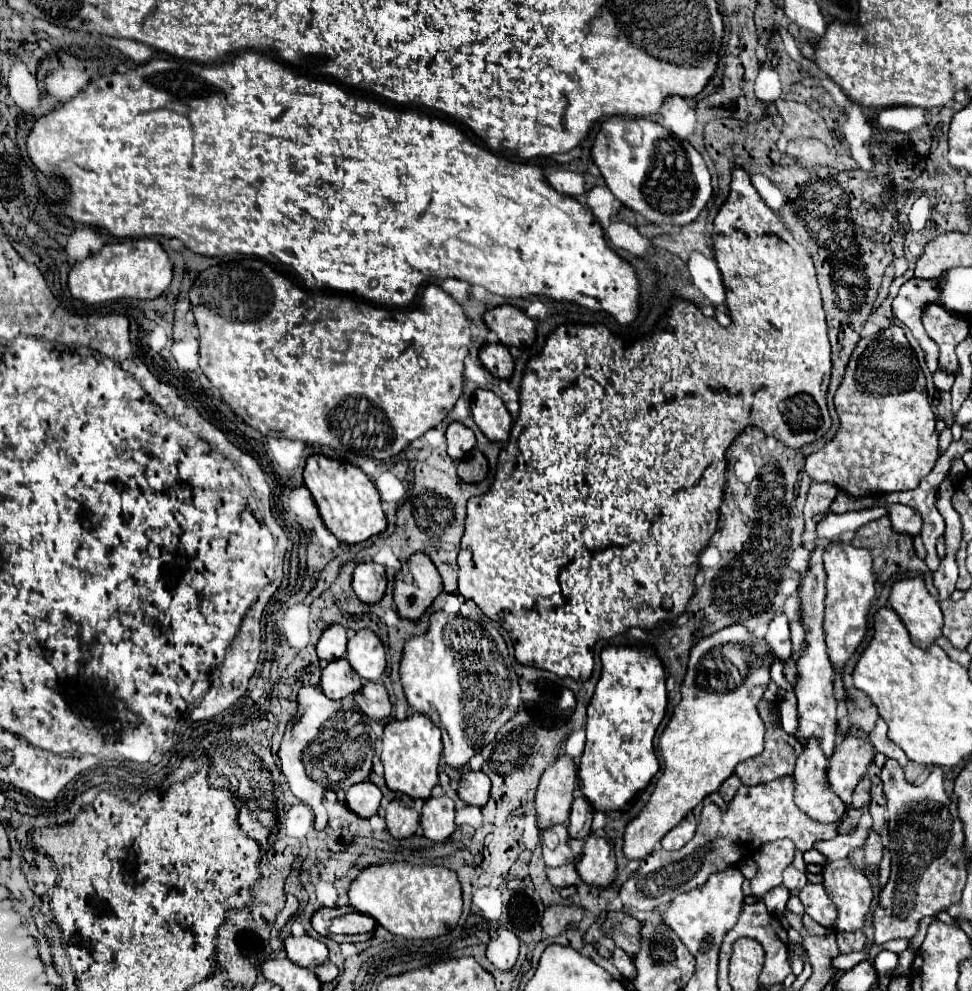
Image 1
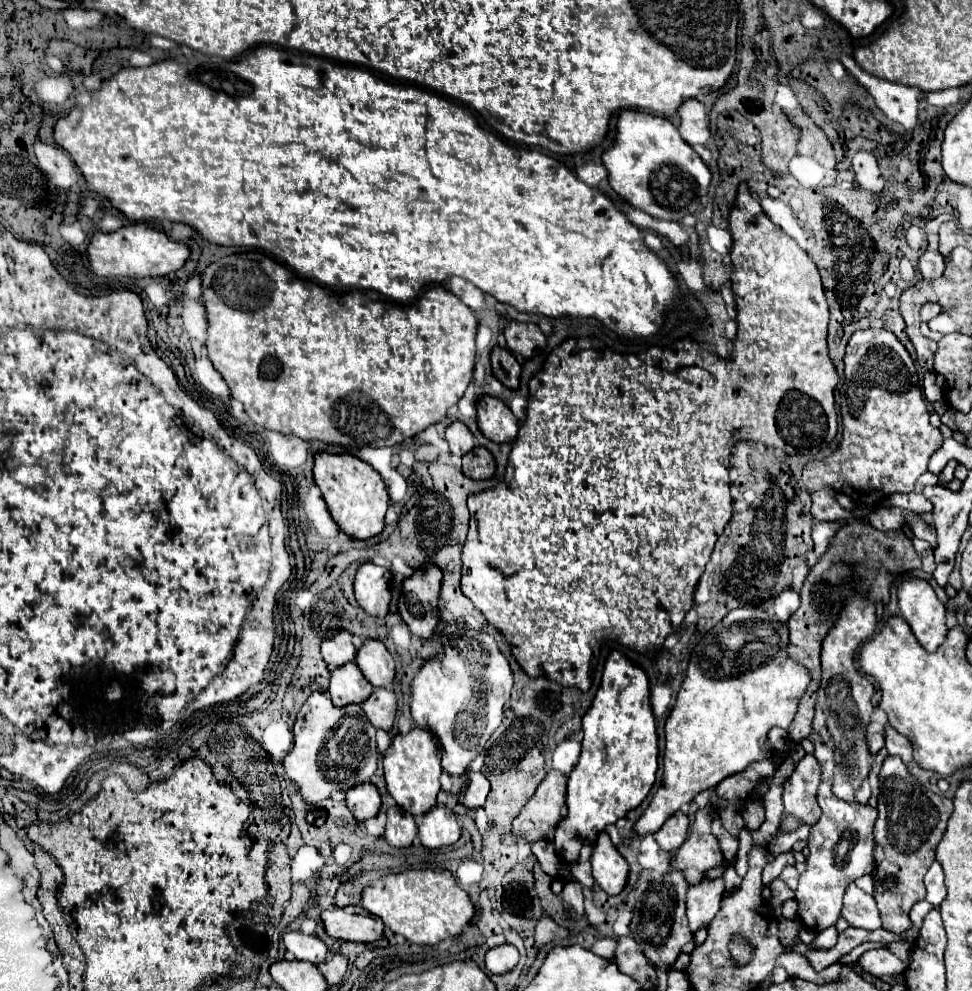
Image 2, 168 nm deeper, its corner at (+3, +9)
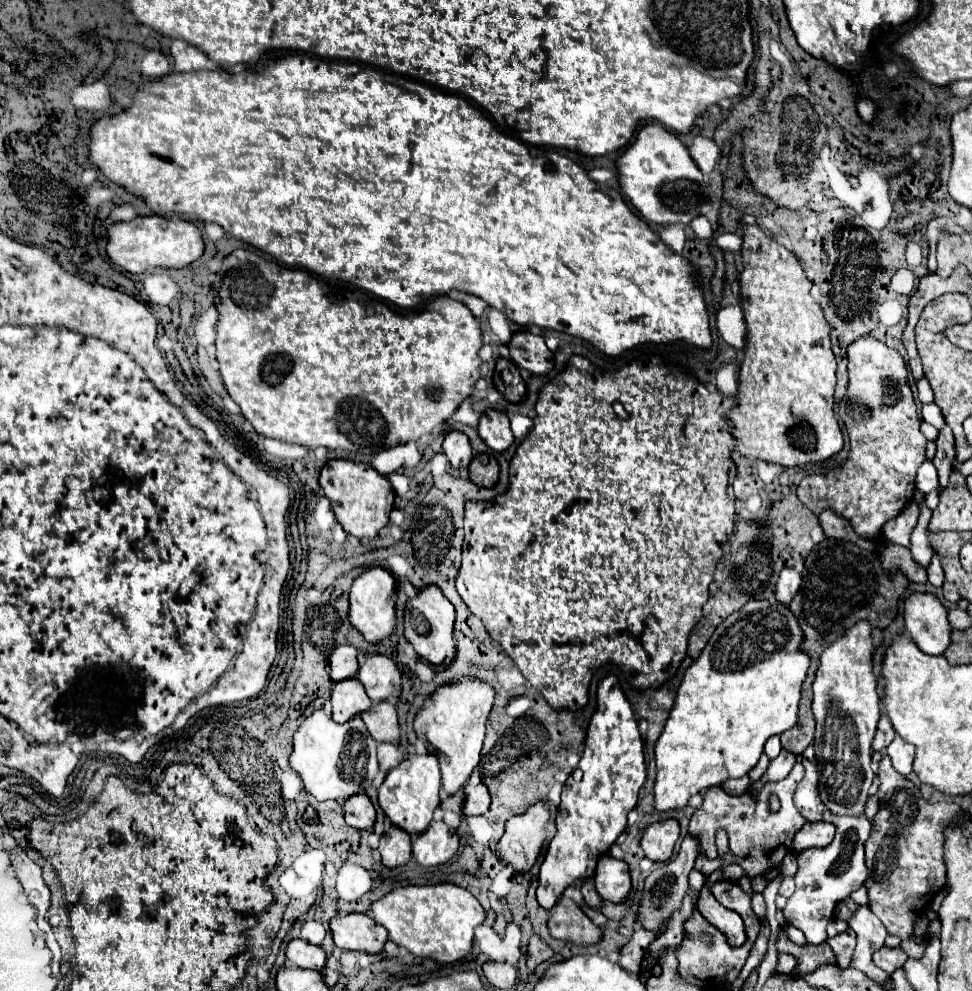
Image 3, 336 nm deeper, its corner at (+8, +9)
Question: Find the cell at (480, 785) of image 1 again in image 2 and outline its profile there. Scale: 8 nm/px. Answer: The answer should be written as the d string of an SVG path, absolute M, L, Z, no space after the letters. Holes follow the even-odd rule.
M470 772L468 774L468 782L462 788L462 792L460 792L458 798L460 798L460 802L466 808L474 810L474 808L484 806L488 792L490 792L490 782L486 780L486 776L482 772Z

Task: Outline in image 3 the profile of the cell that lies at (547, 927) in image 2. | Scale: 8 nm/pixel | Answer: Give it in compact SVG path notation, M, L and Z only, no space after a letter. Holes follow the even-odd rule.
M537 934L531 936L529 946L527 946L527 968L535 970L537 964L541 964L543 960L549 960L553 956L553 950L549 944L545 944Z

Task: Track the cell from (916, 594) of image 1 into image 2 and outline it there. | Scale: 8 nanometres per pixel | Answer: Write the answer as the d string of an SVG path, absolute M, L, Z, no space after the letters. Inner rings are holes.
M910 578L898 586L898 604L902 618L910 624L924 650L936 652L946 640L946 606L926 580Z

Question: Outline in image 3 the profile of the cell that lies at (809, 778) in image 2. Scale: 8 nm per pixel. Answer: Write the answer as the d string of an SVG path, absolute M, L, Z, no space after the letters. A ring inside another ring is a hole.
M797 762L785 780L771 784L771 788L763 788L755 802L749 792L745 792L743 796L729 796L721 788L709 788L703 796L703 806L691 816L689 834L693 834L701 842L705 856L709 856L713 860L713 858L717 858L715 832L717 832L717 828L725 828L729 834L729 848L735 854L735 862L743 866L743 870L749 878L777 868L781 864L781 860L785 858L785 854L791 852L791 842L793 842L795 834L807 822L793 804L793 794L795 794L797 782L803 778L803 774L805 774L805 768L801 762ZM771 794L777 794L777 798L781 802L781 808L777 812L773 812L769 808Z

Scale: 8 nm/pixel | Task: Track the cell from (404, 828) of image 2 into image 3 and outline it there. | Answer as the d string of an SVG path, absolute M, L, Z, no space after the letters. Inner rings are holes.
M391 824L381 836L379 852L385 866L389 868L403 866L411 858L411 836L403 828L397 828L395 824Z

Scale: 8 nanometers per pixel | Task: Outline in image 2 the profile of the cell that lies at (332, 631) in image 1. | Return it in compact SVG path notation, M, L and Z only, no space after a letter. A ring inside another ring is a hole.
M342 630L332 640L322 642L322 656L330 668L340 668L356 660L356 648L352 644L352 634Z

